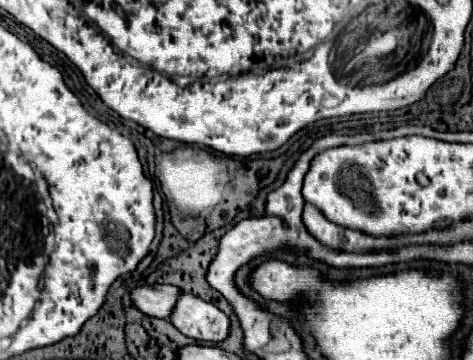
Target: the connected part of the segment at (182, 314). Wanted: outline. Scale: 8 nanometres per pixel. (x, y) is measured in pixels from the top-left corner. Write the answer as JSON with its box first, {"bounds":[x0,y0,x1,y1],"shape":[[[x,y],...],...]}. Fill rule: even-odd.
{"bounds":[170,293,230,343],"shape":[[[188,293],[180,295],[170,321],[186,337],[198,341],[220,343],[230,335],[230,319],[216,305]]]}

